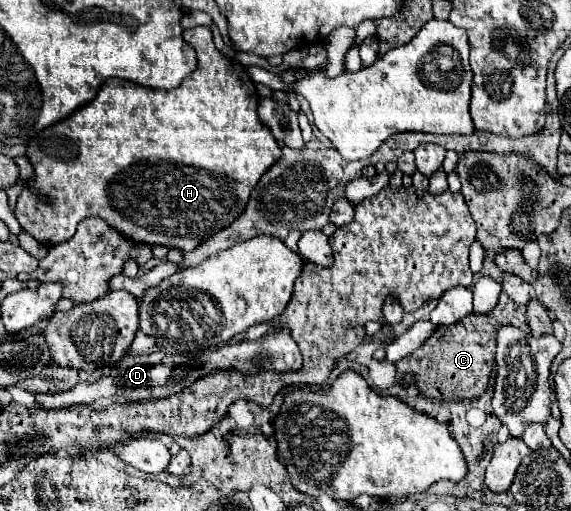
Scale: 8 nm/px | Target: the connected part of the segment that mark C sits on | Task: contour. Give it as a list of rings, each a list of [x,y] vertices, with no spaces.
[[[504,291],[500,293],[500,301],[496,303],[496,307],[490,313],[470,313],[466,315],[460,323],[456,325],[440,325],[436,327],[436,331],[432,333],[432,337],[426,339],[426,343],[422,347],[418,347],[412,355],[400,359],[396,363],[396,383],[402,385],[406,375],[414,375],[416,381],[416,389],[420,393],[424,393],[426,397],[430,397],[430,391],[446,391],[444,395],[460,395],[466,399],[474,399],[474,387],[476,383],[486,383],[490,379],[492,373],[492,363],[494,363],[494,349],[496,349],[496,329],[500,329],[502,325],[514,325],[518,329],[522,329],[524,333],[528,333],[528,325],[526,325],[526,317],[524,317],[526,307],[524,305],[516,305]]]

